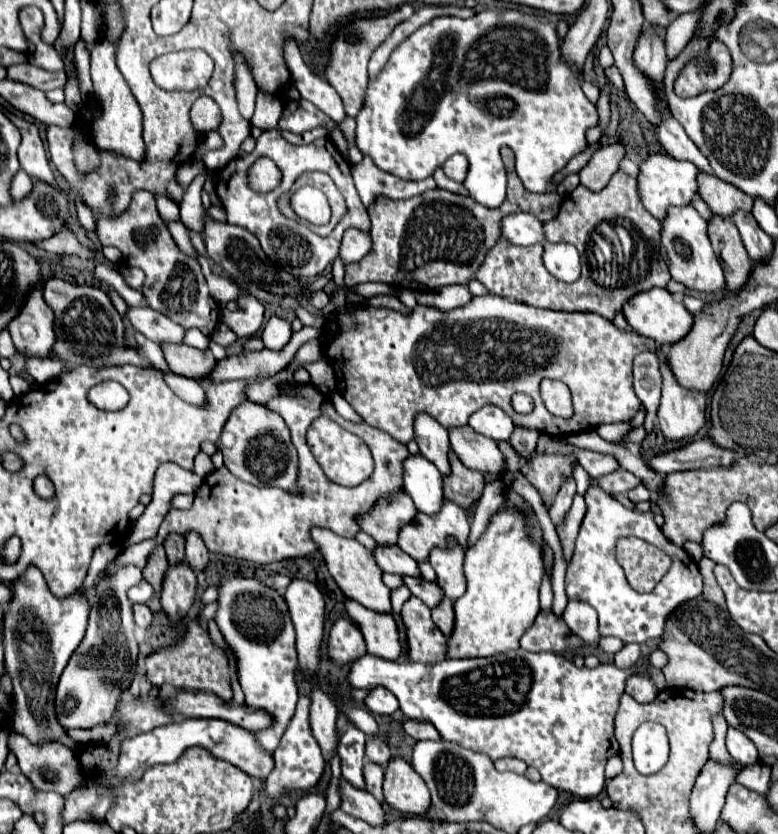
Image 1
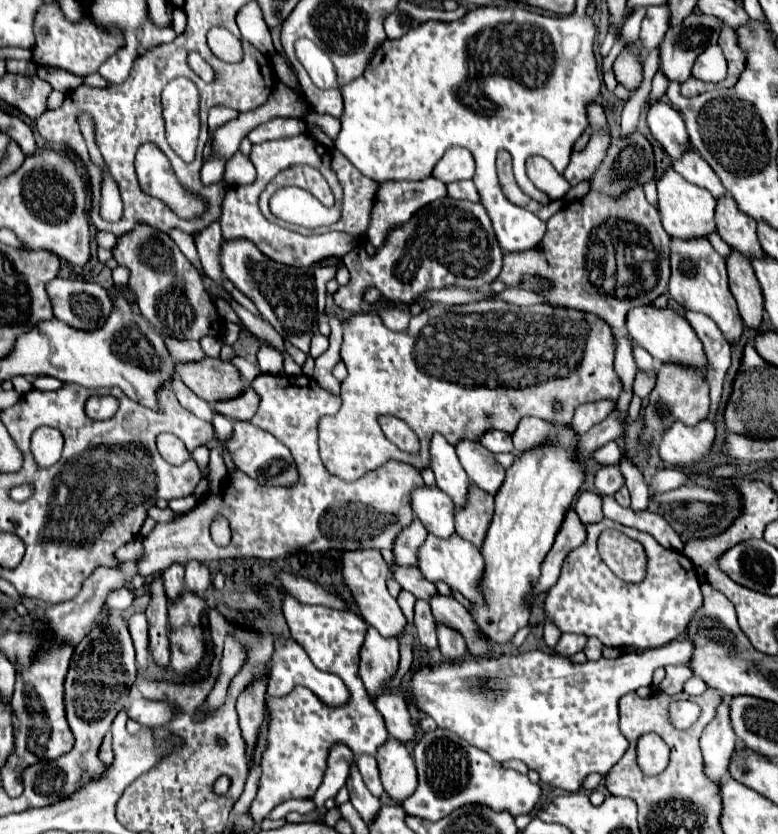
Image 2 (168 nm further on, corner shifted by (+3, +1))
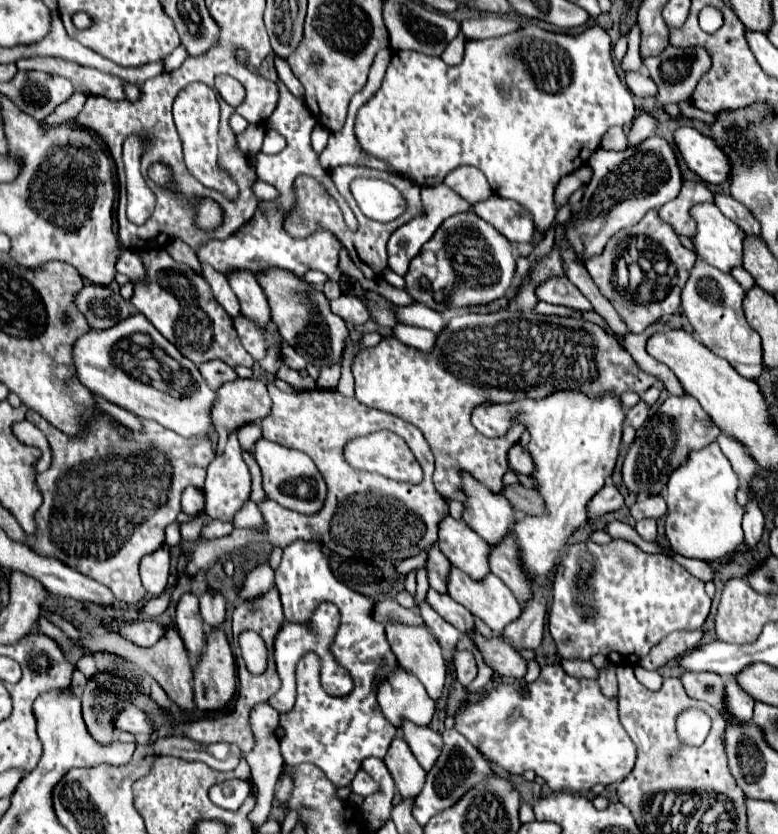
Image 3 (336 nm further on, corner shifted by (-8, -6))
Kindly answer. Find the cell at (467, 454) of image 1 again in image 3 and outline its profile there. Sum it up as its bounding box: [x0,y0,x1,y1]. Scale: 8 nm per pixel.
[501,483,543,513]

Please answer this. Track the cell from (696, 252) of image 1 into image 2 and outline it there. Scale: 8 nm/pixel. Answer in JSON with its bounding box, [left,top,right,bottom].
[670,238,744,344]

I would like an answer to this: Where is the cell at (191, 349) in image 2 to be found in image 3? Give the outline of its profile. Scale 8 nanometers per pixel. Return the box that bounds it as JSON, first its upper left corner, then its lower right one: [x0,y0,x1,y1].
[199,359,237,391]

